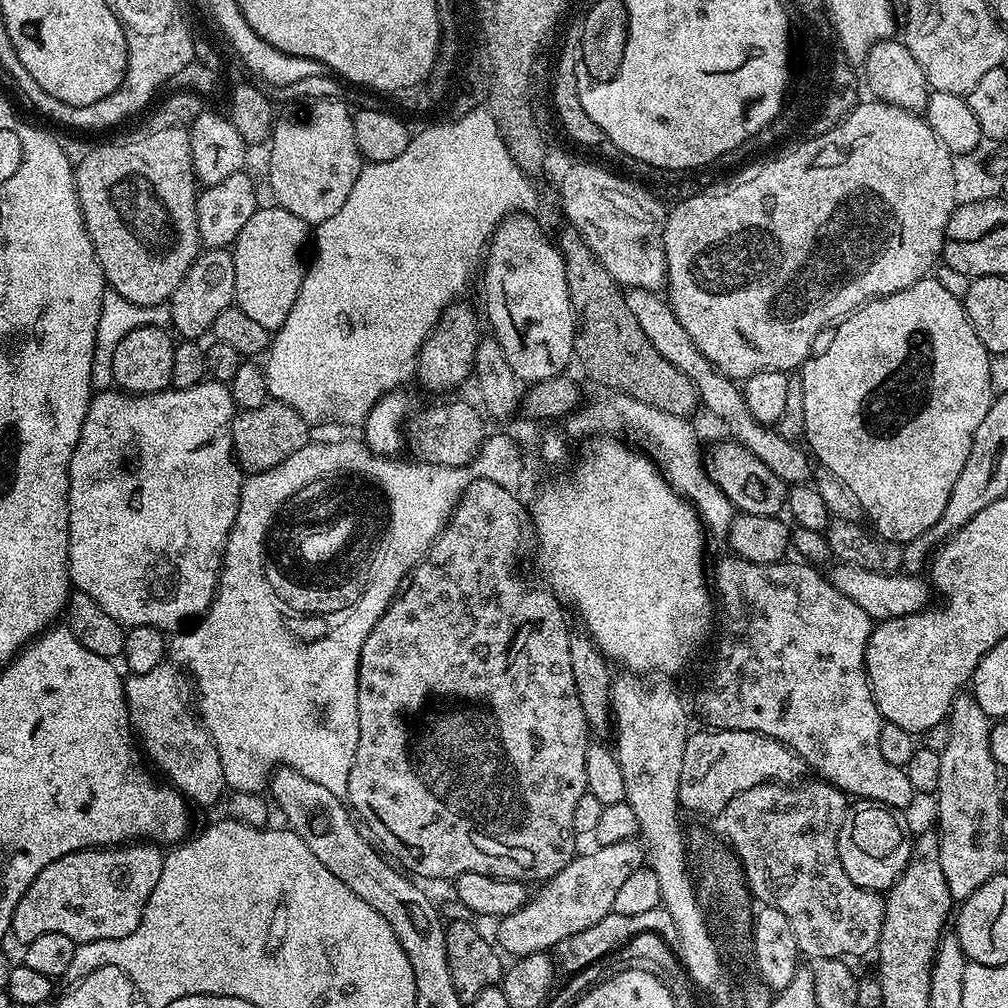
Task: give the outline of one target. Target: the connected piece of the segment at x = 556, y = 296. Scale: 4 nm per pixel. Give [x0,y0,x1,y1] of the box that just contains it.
[482,214,576,386]

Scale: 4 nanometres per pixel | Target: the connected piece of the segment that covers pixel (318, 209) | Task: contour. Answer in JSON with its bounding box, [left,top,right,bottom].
[268,100,362,226]

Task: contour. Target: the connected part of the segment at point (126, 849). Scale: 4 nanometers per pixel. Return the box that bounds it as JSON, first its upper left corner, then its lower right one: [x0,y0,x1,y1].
[11,842,165,945]

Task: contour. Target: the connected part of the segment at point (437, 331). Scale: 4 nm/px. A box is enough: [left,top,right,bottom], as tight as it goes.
[415,302,476,392]

